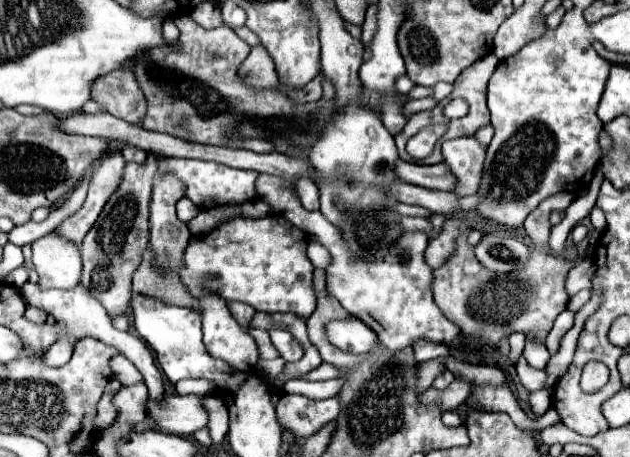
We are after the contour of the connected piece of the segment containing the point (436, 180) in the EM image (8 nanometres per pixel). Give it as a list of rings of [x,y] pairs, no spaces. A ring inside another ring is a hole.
[[[397,161],[397,175],[405,183],[413,183],[427,189],[439,189],[439,191],[453,191],[457,187],[457,177],[449,169],[449,165],[417,165],[407,161]]]

